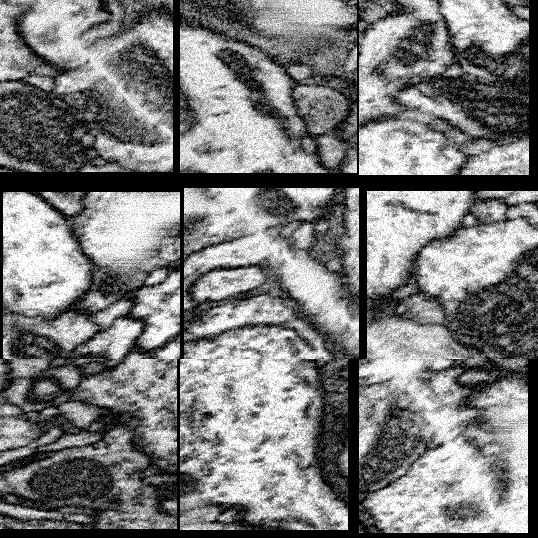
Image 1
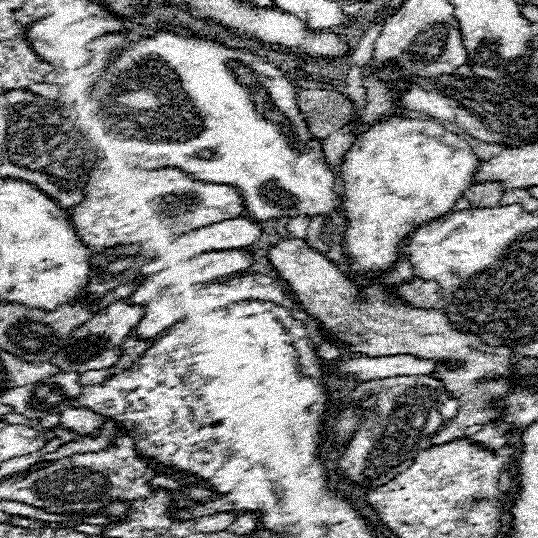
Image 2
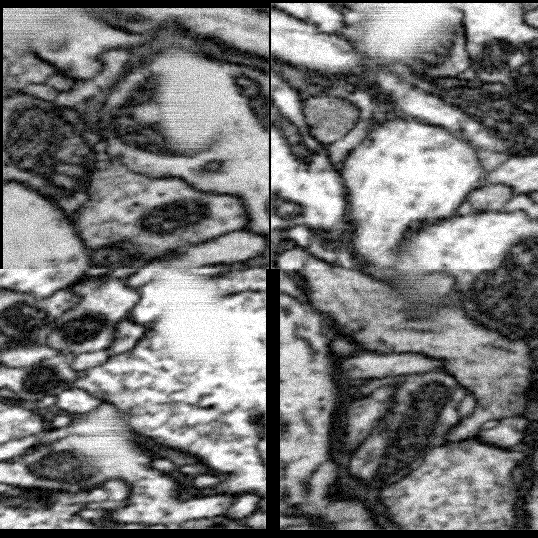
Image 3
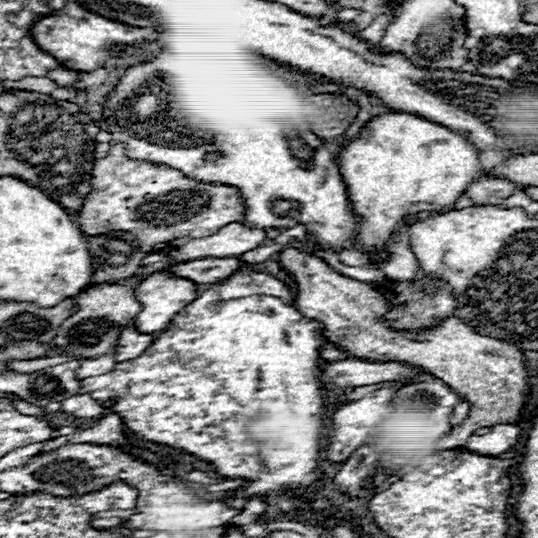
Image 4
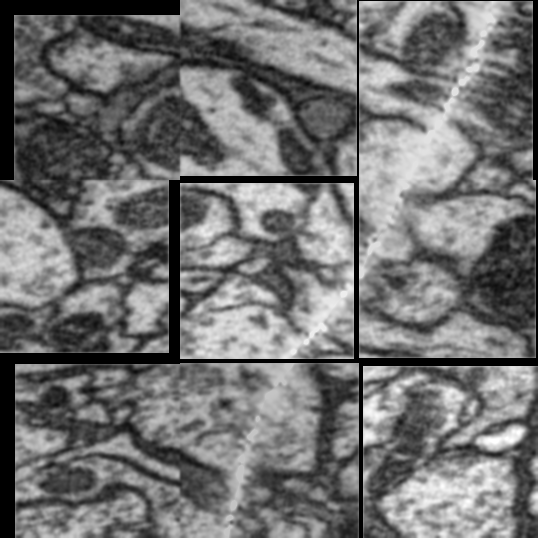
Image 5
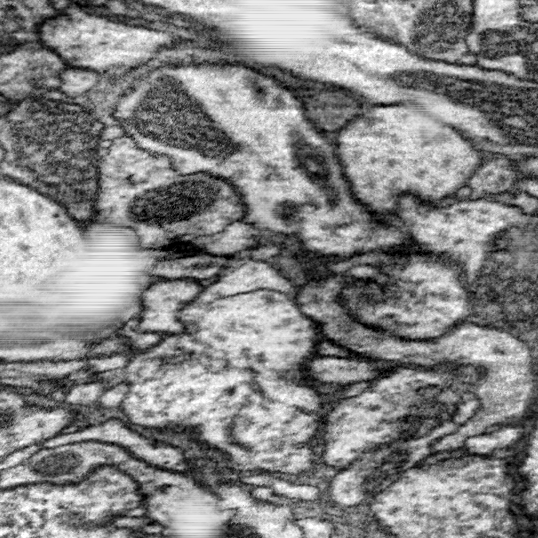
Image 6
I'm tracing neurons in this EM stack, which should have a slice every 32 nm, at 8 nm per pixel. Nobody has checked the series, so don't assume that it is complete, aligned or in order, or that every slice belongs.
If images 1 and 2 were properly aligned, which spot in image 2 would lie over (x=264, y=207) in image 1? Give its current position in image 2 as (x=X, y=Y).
(x=263, y=196)

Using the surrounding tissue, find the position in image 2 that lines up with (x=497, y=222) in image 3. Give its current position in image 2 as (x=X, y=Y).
(x=493, y=214)

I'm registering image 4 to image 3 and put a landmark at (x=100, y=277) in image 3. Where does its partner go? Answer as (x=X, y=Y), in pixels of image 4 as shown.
(x=103, y=286)

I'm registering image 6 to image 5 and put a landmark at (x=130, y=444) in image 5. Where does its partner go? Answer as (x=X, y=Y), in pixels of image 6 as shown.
(x=120, y=431)

